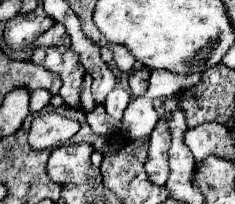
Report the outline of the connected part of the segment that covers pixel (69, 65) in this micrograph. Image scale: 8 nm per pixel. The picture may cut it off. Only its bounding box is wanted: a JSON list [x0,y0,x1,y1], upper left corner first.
[31,48,85,112]

